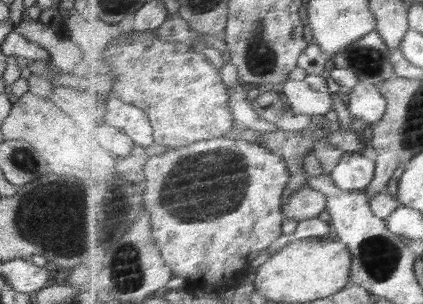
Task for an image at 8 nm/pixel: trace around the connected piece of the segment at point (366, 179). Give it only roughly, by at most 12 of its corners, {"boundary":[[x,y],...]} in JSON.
{"boundary":[[346,153],[331,176],[345,191],[376,178],[373,153]]}

